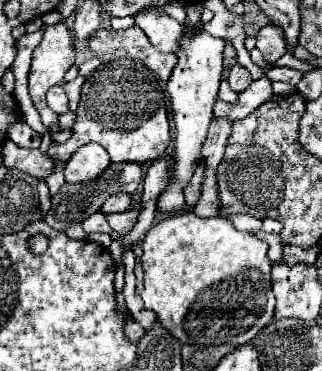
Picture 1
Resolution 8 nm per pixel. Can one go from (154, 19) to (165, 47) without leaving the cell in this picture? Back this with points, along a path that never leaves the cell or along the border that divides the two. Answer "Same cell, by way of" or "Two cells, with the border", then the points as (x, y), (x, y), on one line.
Same cell, by way of (161, 33)

